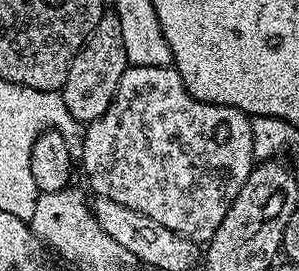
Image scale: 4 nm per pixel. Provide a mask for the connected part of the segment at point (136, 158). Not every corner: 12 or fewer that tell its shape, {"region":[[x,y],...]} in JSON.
{"region":[[130,66],[79,162],[94,195],[208,243],[251,118]]}

